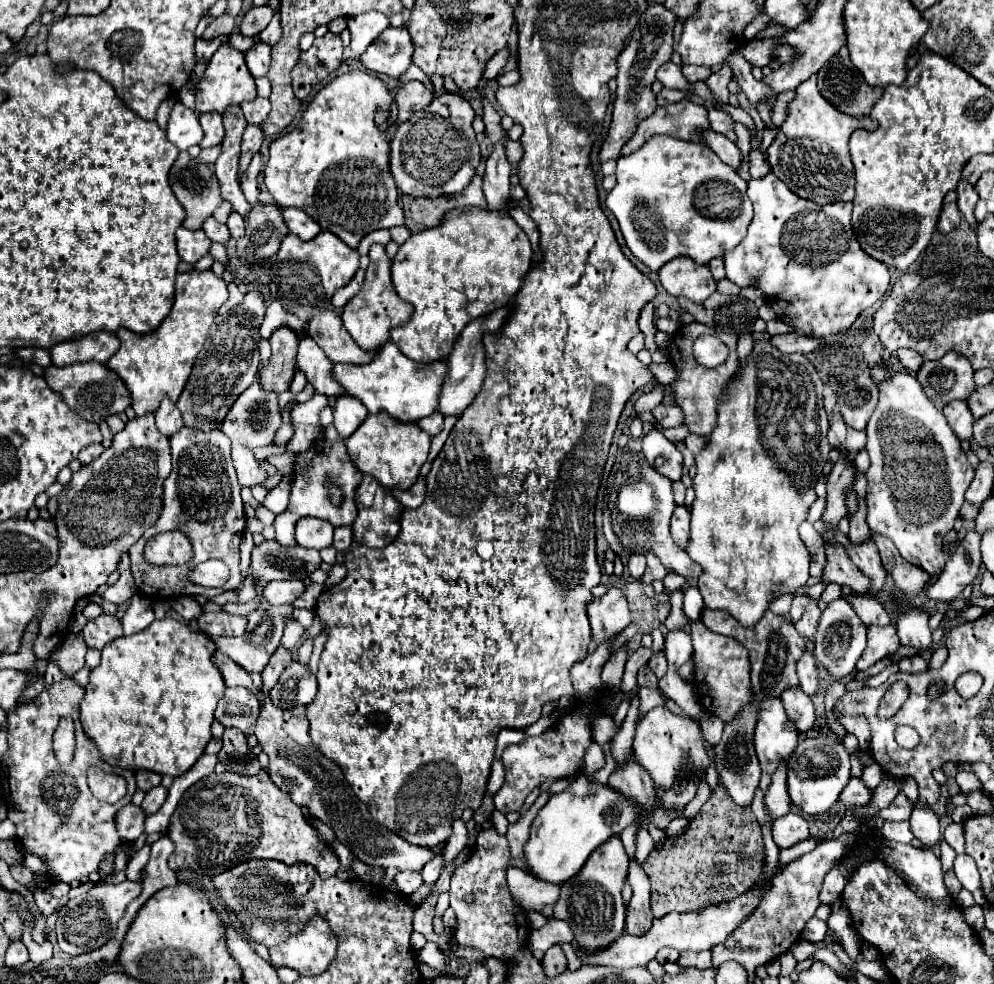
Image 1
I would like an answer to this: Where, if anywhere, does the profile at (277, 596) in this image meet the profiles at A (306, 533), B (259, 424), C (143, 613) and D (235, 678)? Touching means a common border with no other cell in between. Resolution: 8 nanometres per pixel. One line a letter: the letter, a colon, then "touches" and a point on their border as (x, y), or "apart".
A: apart
B: apart
C: apart
D: apart

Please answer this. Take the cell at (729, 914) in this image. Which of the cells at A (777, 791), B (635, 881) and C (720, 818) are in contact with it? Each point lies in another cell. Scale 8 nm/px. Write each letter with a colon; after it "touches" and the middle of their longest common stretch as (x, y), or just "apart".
A: touches (765, 810)
B: touches (640, 934)
C: touches (756, 877)

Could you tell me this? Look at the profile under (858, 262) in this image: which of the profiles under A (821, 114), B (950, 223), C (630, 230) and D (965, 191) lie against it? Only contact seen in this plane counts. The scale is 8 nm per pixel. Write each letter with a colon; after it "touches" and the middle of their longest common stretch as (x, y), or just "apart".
A: touches (804, 197)
B: apart
C: touches (749, 222)
D: apart

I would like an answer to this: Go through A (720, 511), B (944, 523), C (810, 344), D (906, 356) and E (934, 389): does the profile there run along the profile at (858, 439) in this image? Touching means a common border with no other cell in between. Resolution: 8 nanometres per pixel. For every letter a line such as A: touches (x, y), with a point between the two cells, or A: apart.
A: touches (826, 434)
B: touches (866, 438)
C: apart
D: apart
E: apart

